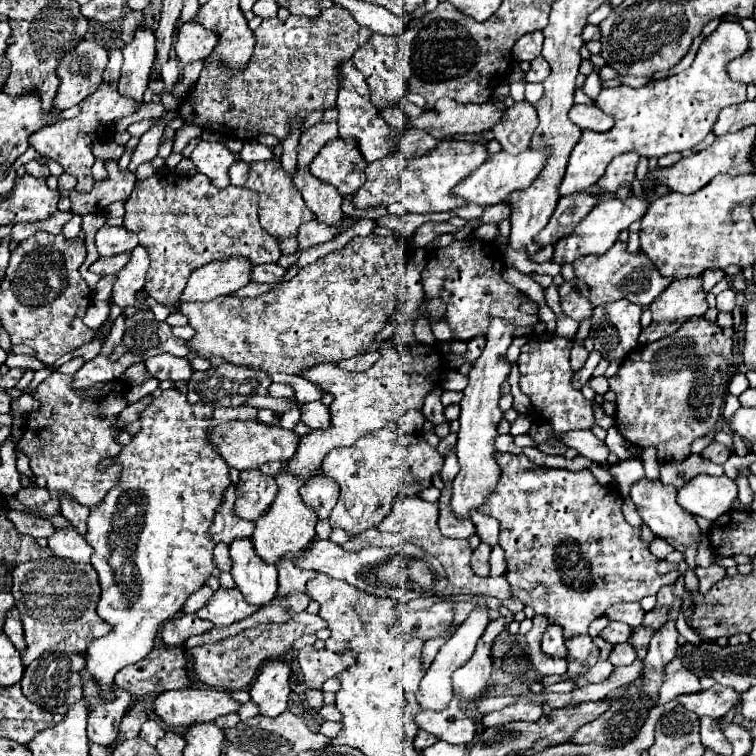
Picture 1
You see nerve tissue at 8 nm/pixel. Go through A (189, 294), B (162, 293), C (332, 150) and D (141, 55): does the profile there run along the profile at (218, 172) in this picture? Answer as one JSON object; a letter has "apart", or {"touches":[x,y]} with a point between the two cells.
{"A":"apart","B":{"touches":[211,181]},"C":"apart","D":"apart"}

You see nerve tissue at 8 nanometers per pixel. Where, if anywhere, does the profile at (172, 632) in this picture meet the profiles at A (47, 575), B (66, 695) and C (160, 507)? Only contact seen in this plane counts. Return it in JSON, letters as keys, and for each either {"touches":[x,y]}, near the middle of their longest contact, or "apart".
{"A":"apart","B":"apart","C":{"touches":[171,618]}}

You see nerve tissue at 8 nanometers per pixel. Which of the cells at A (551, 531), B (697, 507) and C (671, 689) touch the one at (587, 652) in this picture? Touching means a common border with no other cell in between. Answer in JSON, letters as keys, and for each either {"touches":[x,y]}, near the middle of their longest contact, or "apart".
{"A":{"touches":[576,635]},"B":"apart","C":"apart"}

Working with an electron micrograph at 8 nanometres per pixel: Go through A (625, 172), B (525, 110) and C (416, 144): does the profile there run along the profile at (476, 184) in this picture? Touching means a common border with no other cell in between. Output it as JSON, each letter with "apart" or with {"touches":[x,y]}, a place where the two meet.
{"A":"apart","B":{"touches":[514,153]},"C":"apart"}

